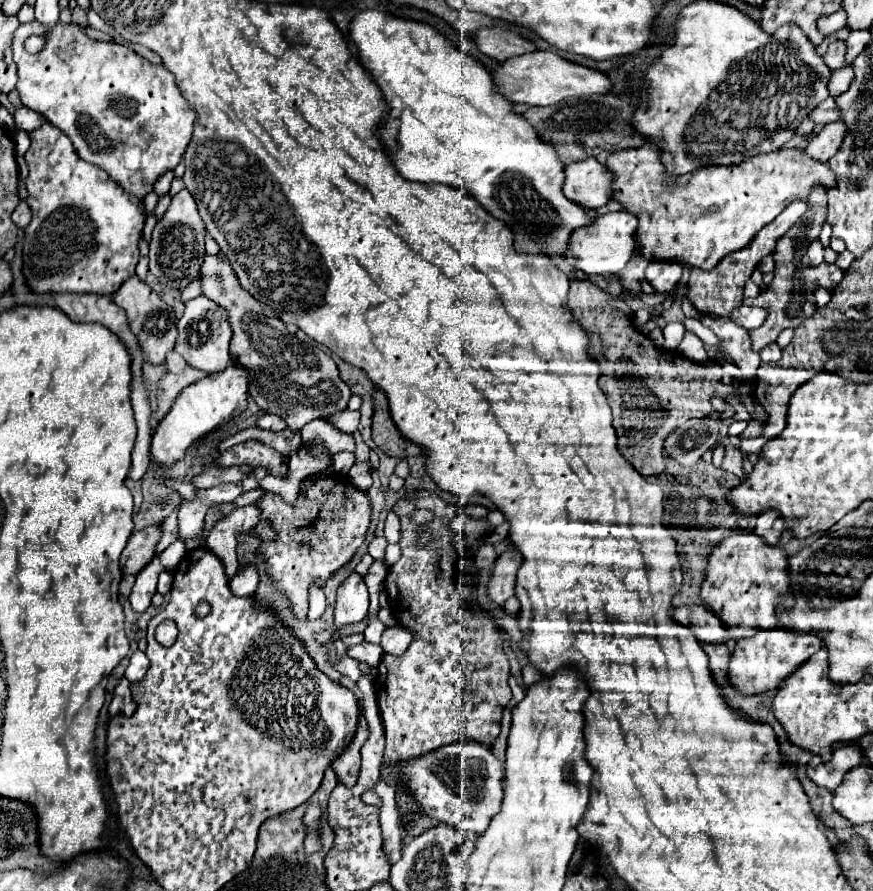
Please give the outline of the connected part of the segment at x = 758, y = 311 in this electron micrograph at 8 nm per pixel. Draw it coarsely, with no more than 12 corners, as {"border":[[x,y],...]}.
{"border":[[736,307],[730,319],[748,331],[766,317],[764,307]]}

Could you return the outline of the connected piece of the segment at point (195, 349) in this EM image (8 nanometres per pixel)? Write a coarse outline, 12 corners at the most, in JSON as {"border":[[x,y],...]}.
{"border":[[188,301],[178,351],[188,365],[218,373],[232,363],[226,315]]}

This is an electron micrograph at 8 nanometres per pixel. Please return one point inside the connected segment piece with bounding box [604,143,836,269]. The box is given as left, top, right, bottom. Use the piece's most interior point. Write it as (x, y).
(696, 219)

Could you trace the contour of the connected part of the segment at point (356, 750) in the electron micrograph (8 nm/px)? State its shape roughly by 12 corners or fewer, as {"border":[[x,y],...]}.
{"border":[[366,719],[346,753],[332,763],[338,781],[356,785],[360,773],[360,747],[366,741]]}

